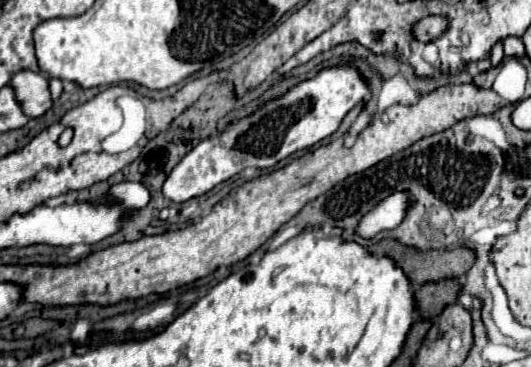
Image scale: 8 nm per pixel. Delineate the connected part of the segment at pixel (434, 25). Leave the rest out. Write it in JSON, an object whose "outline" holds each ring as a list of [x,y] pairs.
{"outline":[[[427,16],[427,18],[421,18],[413,26],[413,38],[421,40],[421,42],[431,42],[431,40],[443,36],[447,26],[449,26],[447,16]]]}

